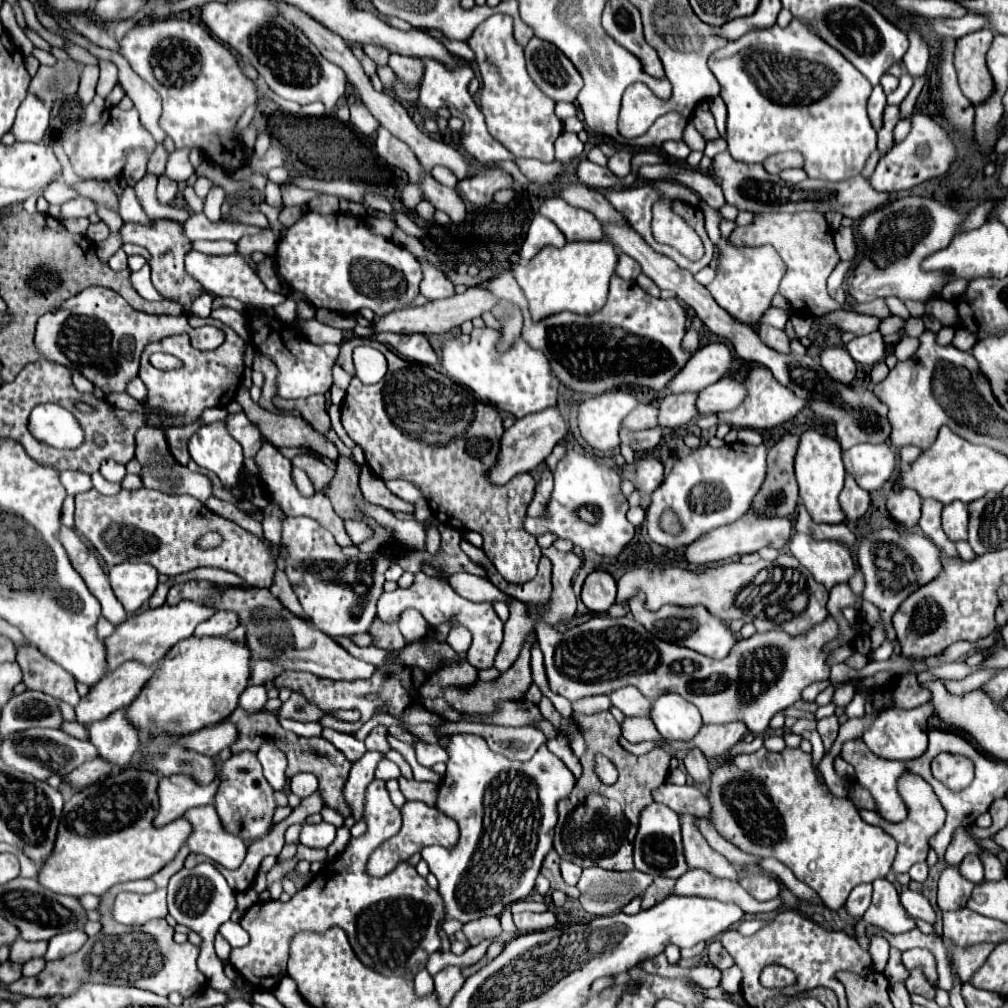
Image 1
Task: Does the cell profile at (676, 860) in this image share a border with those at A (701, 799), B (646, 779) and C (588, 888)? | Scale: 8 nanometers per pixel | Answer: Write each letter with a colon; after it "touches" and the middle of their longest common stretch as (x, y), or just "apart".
A: touches (666, 806)
B: touches (637, 832)
C: touches (644, 872)

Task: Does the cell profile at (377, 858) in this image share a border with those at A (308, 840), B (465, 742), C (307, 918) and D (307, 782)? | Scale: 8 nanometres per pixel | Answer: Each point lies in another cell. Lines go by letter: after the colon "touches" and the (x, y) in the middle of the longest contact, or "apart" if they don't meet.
A: apart
B: touches (458, 832)
C: touches (381, 843)
D: apart

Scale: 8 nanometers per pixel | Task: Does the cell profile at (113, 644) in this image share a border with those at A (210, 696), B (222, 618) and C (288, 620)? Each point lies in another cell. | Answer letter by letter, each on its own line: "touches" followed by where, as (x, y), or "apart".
A: touches (172, 647)
B: touches (203, 621)
C: touches (194, 600)

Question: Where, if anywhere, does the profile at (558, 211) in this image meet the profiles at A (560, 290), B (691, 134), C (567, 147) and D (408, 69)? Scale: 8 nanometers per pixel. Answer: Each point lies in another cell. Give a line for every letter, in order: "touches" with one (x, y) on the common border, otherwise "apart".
A: touches (585, 239)
B: apart
C: apart
D: apart

